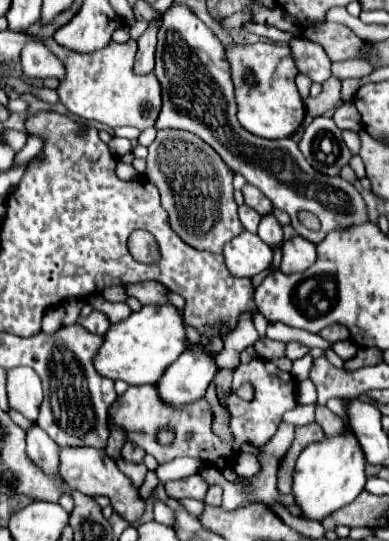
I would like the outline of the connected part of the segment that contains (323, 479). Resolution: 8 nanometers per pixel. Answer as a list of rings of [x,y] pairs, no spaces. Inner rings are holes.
[[[344,427],[342,435],[324,437],[320,441],[310,443],[296,461],[294,487],[292,487],[296,503],[302,509],[304,517],[322,521],[332,511],[352,503],[366,485],[364,469],[366,469],[364,451],[350,427]]]

